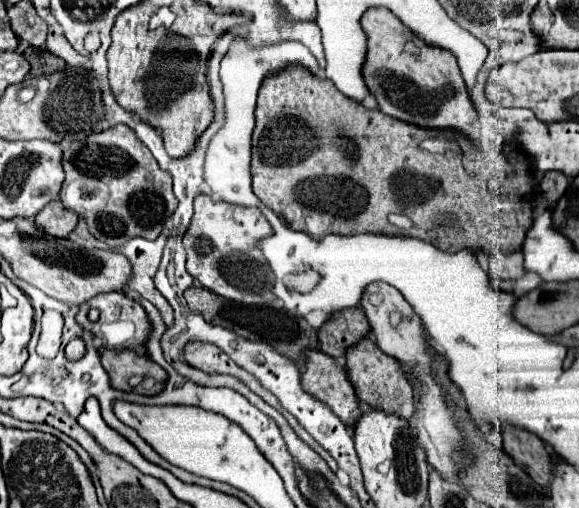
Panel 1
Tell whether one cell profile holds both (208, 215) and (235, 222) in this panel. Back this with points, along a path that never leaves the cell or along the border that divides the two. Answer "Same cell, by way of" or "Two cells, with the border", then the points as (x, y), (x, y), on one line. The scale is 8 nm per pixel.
Same cell, by way of (218, 225)

